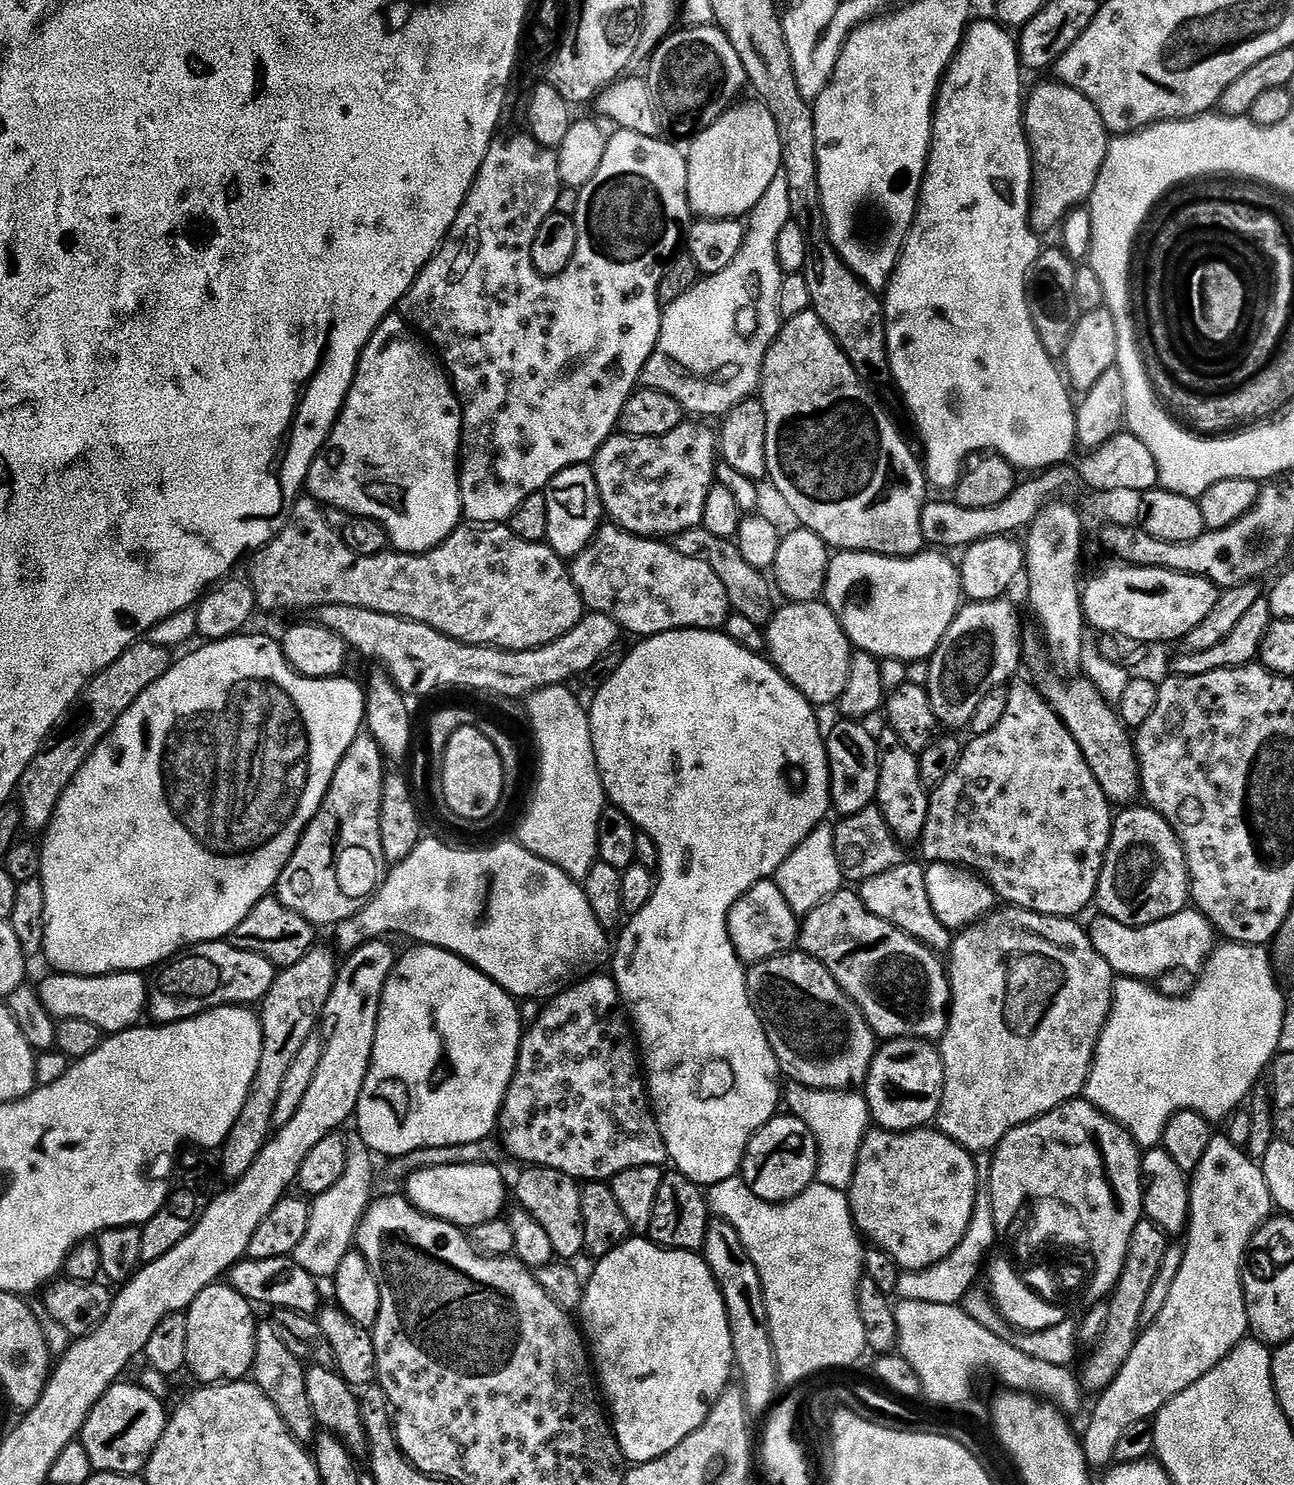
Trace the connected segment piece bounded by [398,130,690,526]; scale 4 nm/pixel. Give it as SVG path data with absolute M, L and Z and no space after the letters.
M613 131L608 138L606 154L602 154L602 166L598 166L594 178L590 178L590 182L586 182L586 186L579 189L580 197L574 213L578 230L578 246L574 246L574 258L562 274L541 276L532 261L532 247L534 234L538 234L538 226L542 226L544 219L556 211L556 196L562 187L556 152L544 147L531 134L502 136L493 139L476 174L476 180L468 192L468 197L460 207L458 218L453 221L452 229L441 244L440 251L420 271L420 276L412 283L412 289L405 294L398 305L404 319L438 353L451 379L452 387L456 389L460 406L464 409L463 448L458 461L460 497L464 507L463 519L476 526L511 521L514 510L522 506L525 498L535 492L544 492L560 471L574 467L576 464L587 465L596 457L596 451L617 431L622 408L626 406L632 393L637 391L644 363L655 350L660 337L662 315L660 283L668 261L677 255L679 248L676 247L679 244L681 247L682 229L690 220L687 155L681 149L679 152L674 145L660 140L659 135L647 136L637 132Z

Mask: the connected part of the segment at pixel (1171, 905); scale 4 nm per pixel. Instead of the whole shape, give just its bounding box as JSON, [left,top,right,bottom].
[1095,806,1190,926]

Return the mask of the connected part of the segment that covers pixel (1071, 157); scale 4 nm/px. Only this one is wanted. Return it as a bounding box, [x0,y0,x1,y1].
[1024,82,1110,230]

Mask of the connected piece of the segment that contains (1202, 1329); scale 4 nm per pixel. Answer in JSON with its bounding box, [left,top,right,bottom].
[1083,1135,1274,1469]

